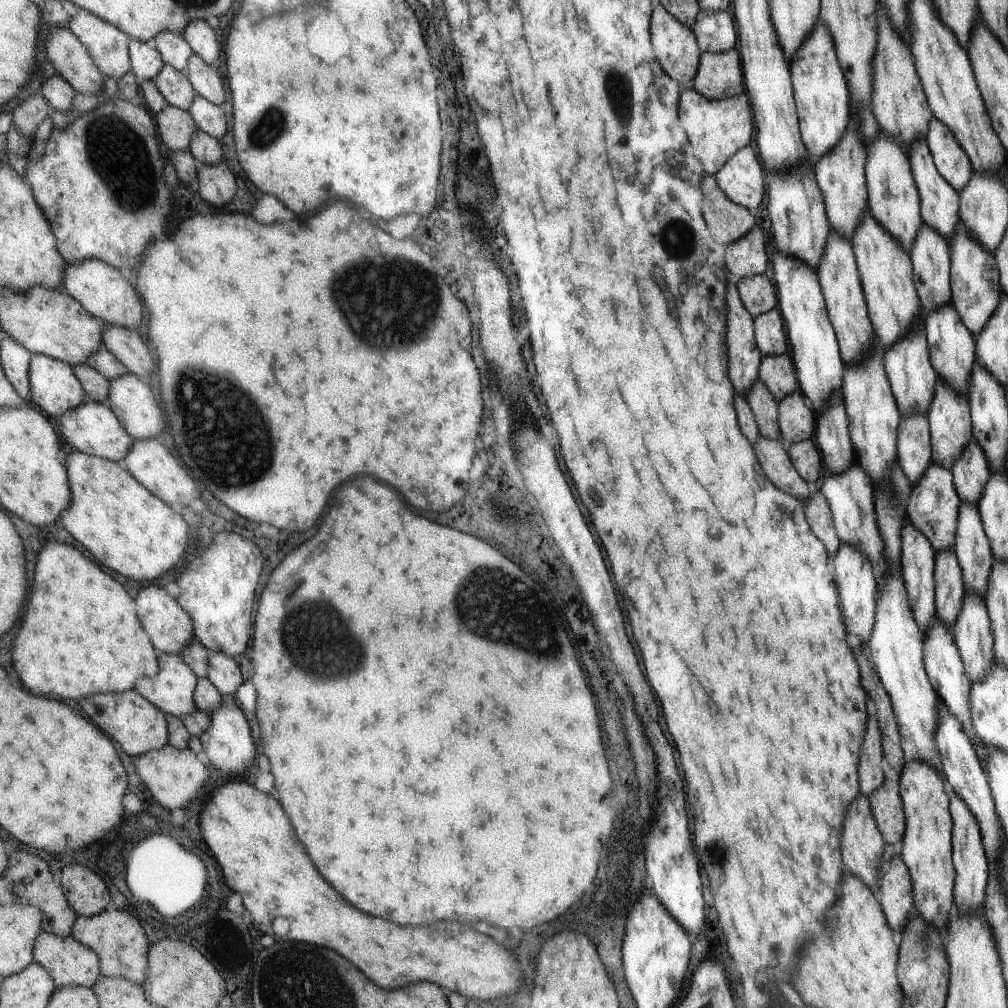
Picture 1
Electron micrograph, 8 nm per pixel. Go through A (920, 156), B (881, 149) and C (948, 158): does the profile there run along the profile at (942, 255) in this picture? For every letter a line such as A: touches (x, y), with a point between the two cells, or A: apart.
A: touches (937, 232)
B: touches (914, 237)
C: apart

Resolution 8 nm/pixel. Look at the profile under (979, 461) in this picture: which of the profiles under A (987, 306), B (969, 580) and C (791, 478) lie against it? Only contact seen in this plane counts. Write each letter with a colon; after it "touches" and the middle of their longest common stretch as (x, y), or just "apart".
A: apart
B: touches (968, 502)
C: apart

